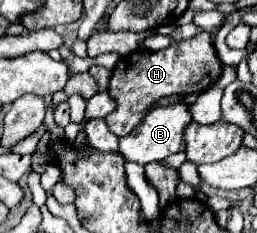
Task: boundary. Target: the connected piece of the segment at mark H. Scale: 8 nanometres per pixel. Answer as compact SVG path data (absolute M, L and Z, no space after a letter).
M198 33L190 39L172 43L168 49L162 51L134 51L122 57L112 73L108 87L108 95L118 103L116 111L106 115L110 131L118 137L128 135L142 121L148 107L160 97L206 91L210 85L216 83L220 67L222 63L216 55L214 45L210 43L208 33Z

